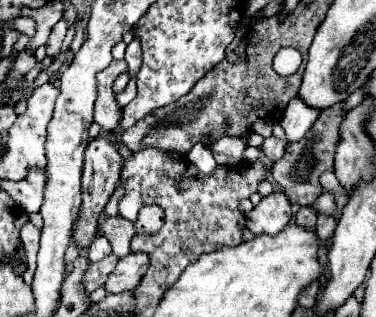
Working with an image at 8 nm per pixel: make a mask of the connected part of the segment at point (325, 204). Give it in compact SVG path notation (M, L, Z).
M322 192L320 198L312 204L312 208L314 208L318 214L320 214L320 212L324 212L324 214L332 214L334 208L336 208L336 204L334 204L334 196L332 196L330 192Z

